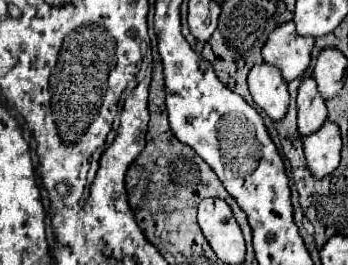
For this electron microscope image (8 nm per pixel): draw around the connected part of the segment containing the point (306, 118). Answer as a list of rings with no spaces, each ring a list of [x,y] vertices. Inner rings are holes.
[[[304,79],[298,89],[298,133],[308,137],[326,123],[326,105],[316,89],[316,81]]]

